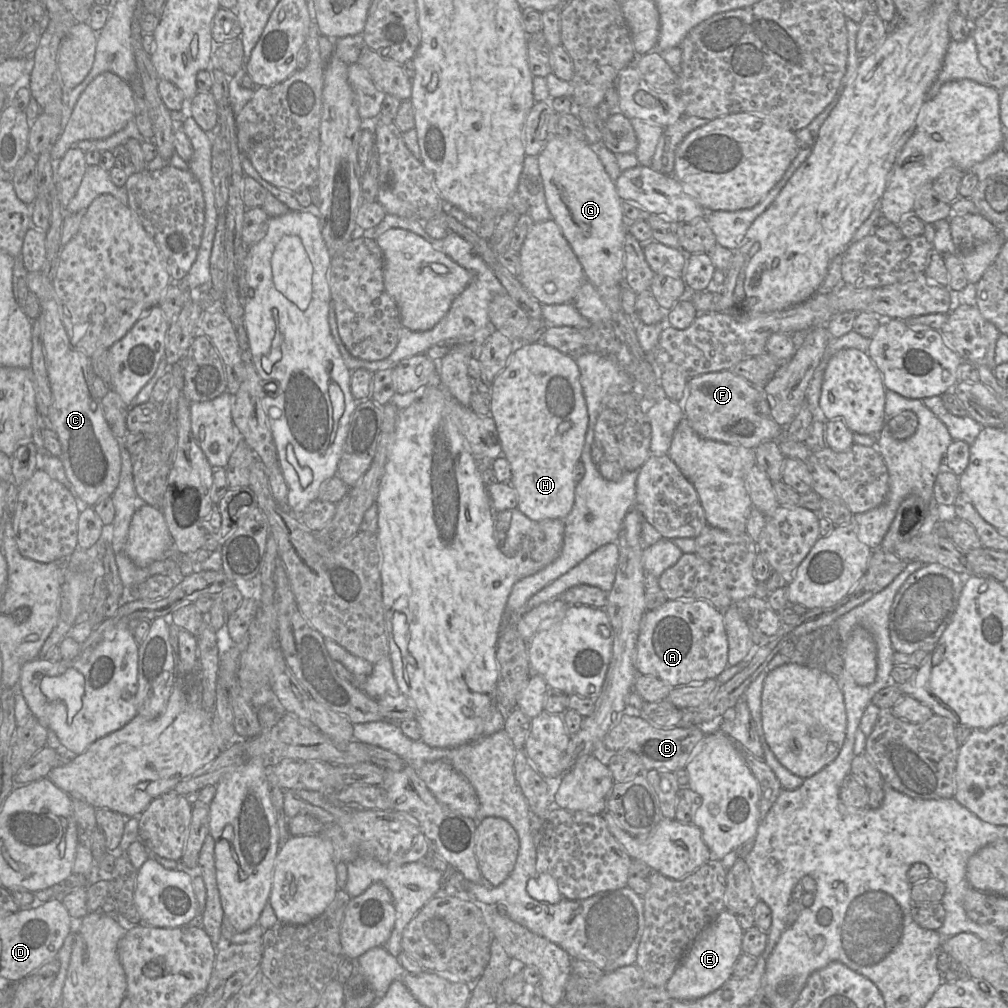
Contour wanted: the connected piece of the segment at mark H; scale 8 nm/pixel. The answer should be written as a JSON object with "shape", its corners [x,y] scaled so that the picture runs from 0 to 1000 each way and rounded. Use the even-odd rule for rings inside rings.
{"shape":[[[539,339],[513,340],[503,362],[490,375],[487,408],[500,452],[507,462],[506,480],[514,492],[513,505],[528,517],[560,516],[570,494],[569,463],[577,450],[583,425],[583,408],[571,356]]]}

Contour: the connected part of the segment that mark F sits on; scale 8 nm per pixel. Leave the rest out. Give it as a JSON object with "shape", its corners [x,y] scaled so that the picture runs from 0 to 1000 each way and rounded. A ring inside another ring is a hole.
{"shape":[[[725,367],[703,369],[684,375],[680,385],[677,404],[687,426],[703,437],[735,441],[748,445],[762,437],[771,437],[777,430],[776,424],[767,416],[757,385],[751,384]]]}

